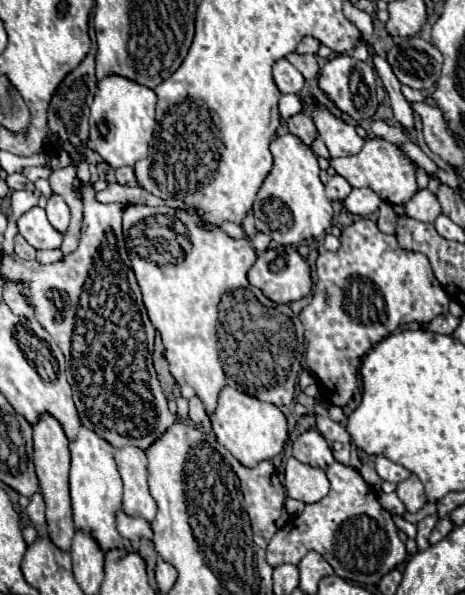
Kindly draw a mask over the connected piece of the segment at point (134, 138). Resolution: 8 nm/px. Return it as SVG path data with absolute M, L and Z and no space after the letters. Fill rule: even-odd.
M107 76L99 82L99 90L89 114L89 148L95 150L111 168L133 166L147 158L149 142L155 130L157 96L151 88L131 82L123 76Z

